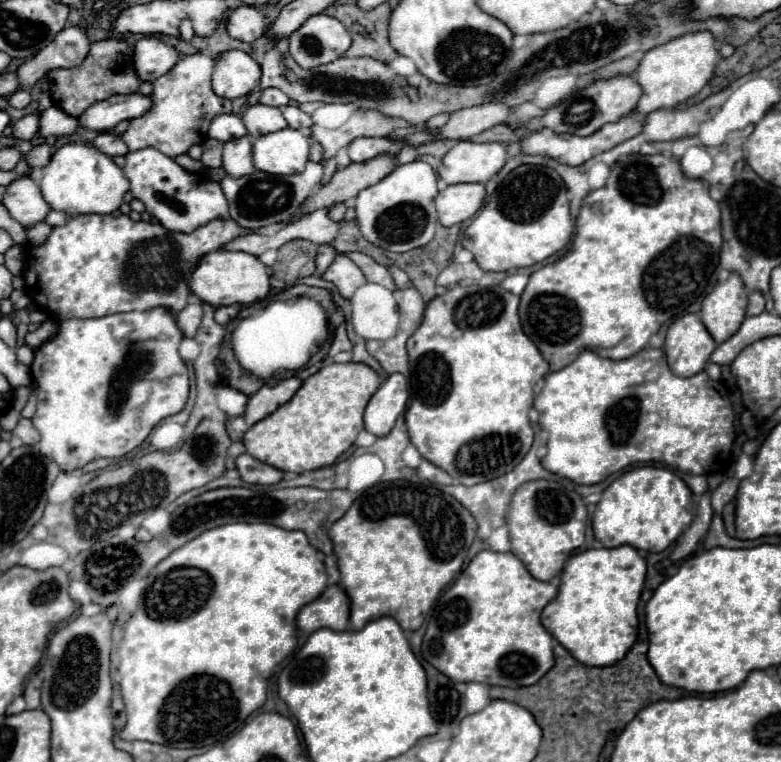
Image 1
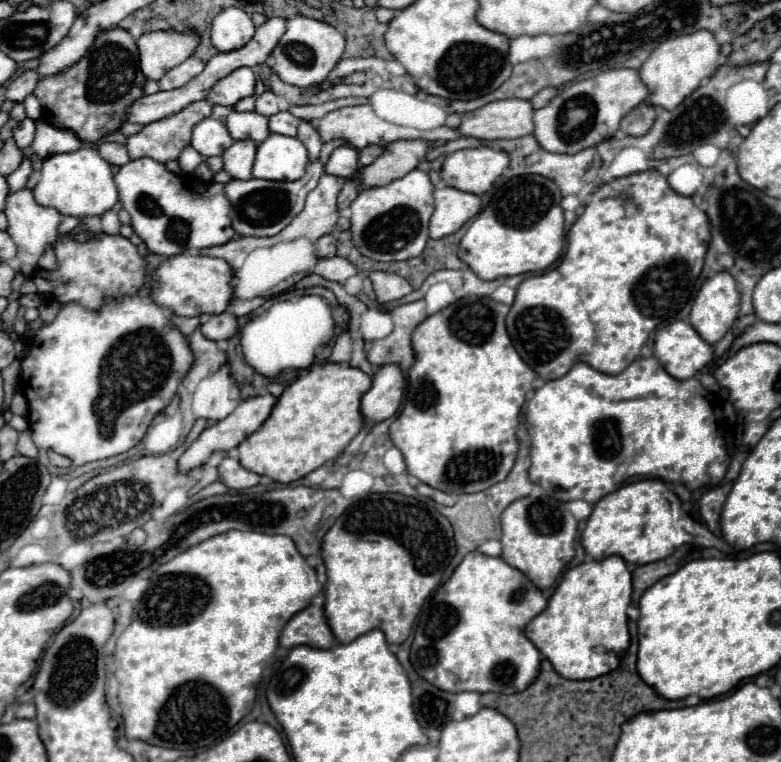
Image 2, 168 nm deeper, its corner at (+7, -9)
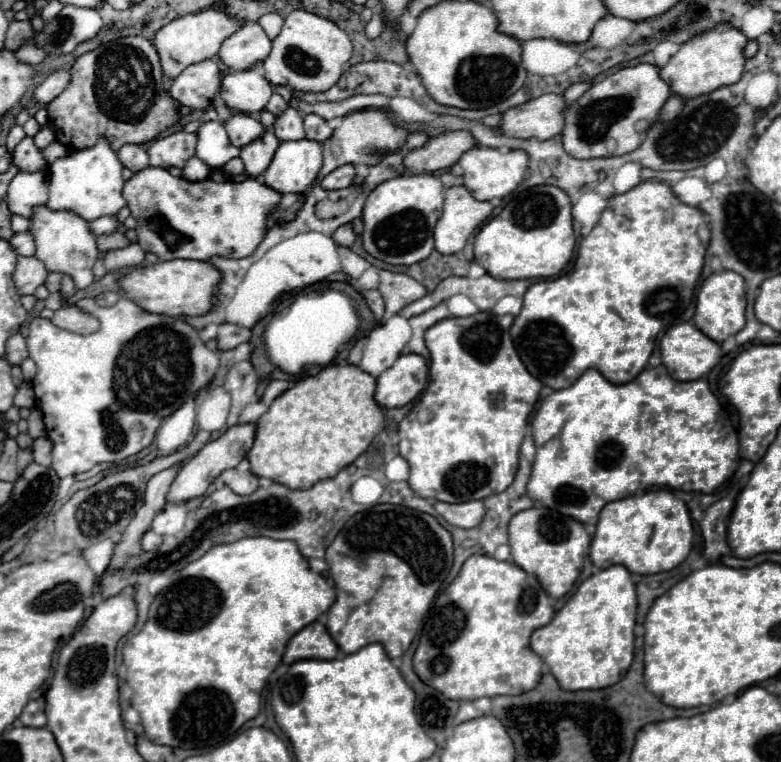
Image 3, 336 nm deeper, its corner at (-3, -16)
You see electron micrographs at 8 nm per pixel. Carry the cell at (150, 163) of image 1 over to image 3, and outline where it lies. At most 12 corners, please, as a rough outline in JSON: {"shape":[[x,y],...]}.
{"shape":[[255,178],[125,182],[159,260],[255,252],[281,194]]}

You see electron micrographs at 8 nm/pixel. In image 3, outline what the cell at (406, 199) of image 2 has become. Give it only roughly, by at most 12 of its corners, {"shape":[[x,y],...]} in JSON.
{"shape":[[401,174],[365,200],[365,250],[411,266],[433,250],[443,184]]}

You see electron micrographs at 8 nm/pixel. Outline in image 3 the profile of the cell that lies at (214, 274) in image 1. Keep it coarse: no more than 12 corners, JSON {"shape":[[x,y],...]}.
{"shape":[[199,260],[145,264],[119,278],[143,310],[201,316],[221,272]]}

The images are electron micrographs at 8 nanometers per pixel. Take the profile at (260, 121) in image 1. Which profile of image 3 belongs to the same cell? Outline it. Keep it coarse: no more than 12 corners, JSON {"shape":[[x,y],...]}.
{"shape":[[233,114],[223,124],[231,144],[243,148],[265,132],[247,114]]}

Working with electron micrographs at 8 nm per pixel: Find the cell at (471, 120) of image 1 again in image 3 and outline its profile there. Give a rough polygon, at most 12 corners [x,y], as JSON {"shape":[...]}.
{"shape":[[563,94],[507,110],[499,130],[513,138],[555,138]]}

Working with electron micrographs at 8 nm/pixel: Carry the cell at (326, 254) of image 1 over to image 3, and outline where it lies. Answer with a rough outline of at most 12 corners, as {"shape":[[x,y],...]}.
{"shape":[[353,224],[335,230],[333,240],[341,246],[355,242]]}

